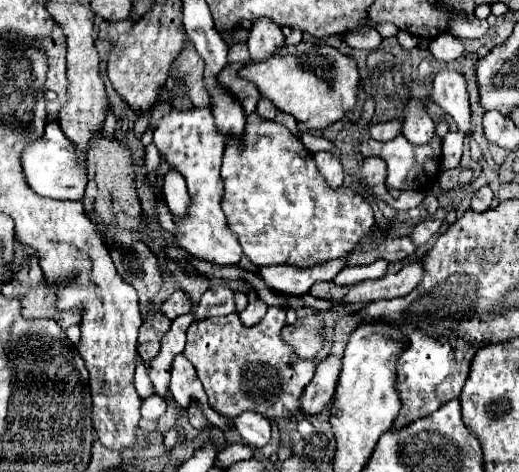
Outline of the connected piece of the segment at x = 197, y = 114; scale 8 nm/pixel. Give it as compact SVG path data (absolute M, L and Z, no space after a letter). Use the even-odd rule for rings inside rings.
M194 108L190 112L172 110L158 122L154 130L154 144L158 146L160 154L166 156L170 168L178 170L186 178L188 192L192 198L188 214L182 218L174 216L174 222L178 224L176 246L180 246L182 250L186 250L188 254L200 260L220 264L220 266L232 266L238 264L238 260L242 258L242 248L238 246L234 234L230 234L230 228L226 228L226 214L222 214L220 208L220 200L222 200L220 166L222 166L224 138L214 128L216 126L208 114L208 108Z

